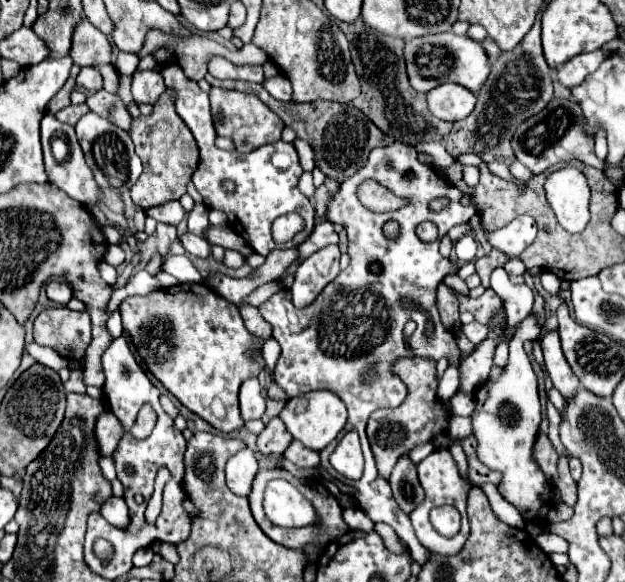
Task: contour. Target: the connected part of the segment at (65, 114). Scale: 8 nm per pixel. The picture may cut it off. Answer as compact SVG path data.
M82 103L82 105L68 105L68 107L64 107L64 109L60 109L60 111L56 113L56 119L64 121L64 123L68 123L68 125L76 125L78 119L80 119L82 115L86 115L88 111L90 111L90 109L88 109L86 103Z

